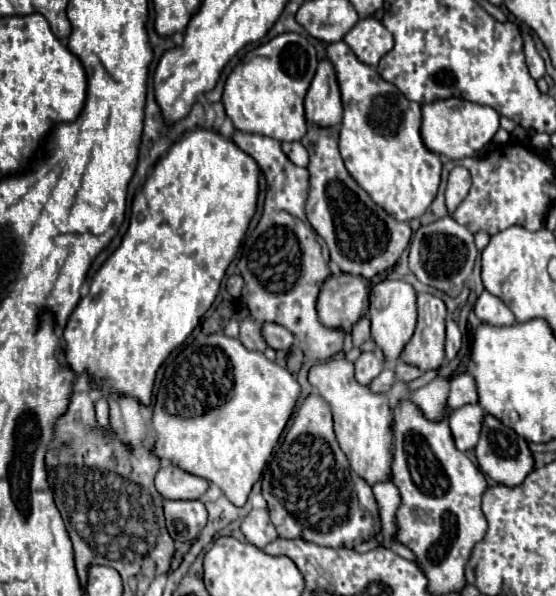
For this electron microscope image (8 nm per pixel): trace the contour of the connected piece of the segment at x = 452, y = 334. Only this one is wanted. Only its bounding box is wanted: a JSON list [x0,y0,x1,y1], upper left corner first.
[446,317,460,359]

